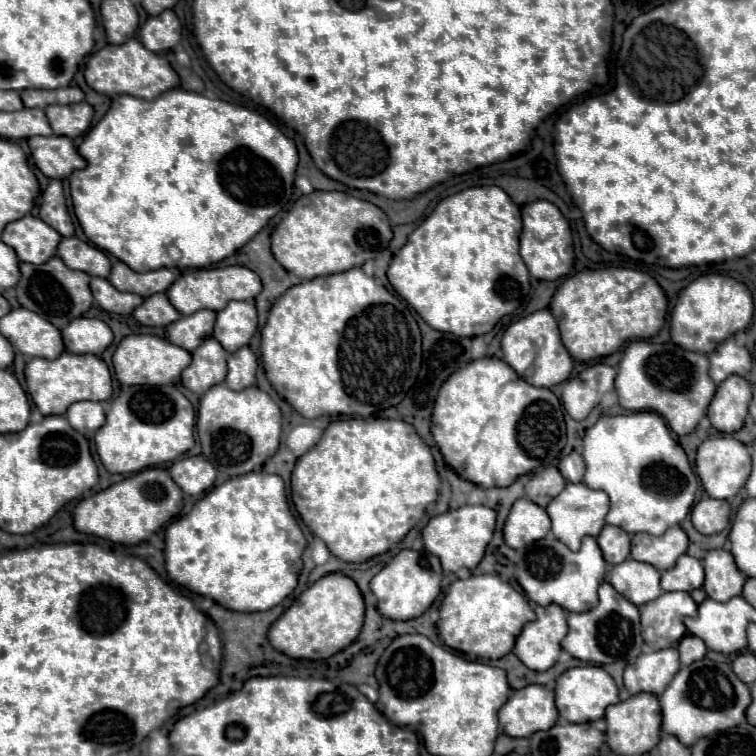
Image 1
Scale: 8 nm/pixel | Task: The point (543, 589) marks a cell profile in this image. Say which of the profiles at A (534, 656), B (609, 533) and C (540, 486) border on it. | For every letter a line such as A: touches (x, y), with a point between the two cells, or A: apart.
A: touches (552, 604)
B: touches (601, 553)
C: apart

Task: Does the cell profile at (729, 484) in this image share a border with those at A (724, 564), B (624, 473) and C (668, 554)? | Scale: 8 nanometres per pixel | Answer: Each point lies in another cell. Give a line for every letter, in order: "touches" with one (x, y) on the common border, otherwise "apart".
A: apart
B: touches (696, 474)
C: apart

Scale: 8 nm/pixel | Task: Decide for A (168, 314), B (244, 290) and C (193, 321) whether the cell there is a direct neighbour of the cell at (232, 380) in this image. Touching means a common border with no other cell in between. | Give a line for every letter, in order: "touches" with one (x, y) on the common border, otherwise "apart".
A: apart
B: apart
C: apart

